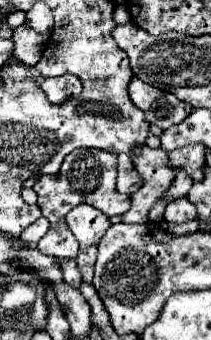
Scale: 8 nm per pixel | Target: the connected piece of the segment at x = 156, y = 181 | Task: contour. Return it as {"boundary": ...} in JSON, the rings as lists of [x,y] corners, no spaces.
{"boundary":[[[142,146],[138,154],[134,154],[134,164],[144,178],[144,186],[132,194],[132,206],[122,216],[126,224],[146,224],[148,212],[154,202],[172,186],[172,168],[168,166],[168,156],[160,148]]]}

